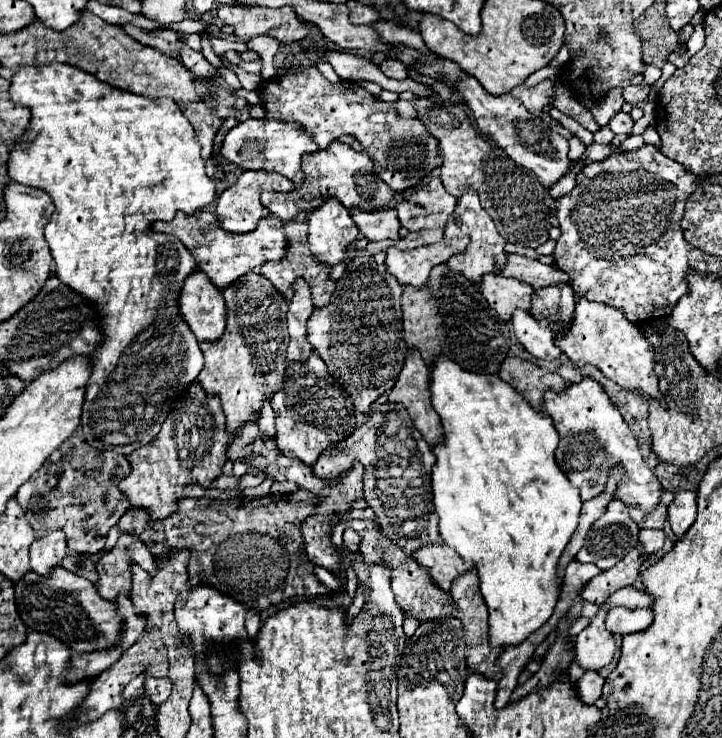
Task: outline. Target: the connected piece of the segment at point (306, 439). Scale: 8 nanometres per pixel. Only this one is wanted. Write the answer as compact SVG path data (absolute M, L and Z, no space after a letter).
M311 352L307 360L289 364L285 384L273 394L271 406L275 410L279 448L289 456L297 456L309 466L317 462L321 450L329 448L337 440L347 438L355 428L353 400L349 394L345 394L343 386L335 378L331 380L327 366L321 362L317 352Z

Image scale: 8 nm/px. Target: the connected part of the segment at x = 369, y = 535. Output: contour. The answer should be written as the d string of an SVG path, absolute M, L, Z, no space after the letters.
M353 520L351 524L336 524L332 528L331 542L338 548L343 544L343 532L346 528L351 527L353 530L359 532L361 536L361 544L359 544L359 550L361 554L365 556L365 562L367 564L377 564L377 562L385 562L387 566L393 568L393 592L395 592L395 598L397 602L401 604L401 608L405 610L405 614L413 614L417 616L419 620L433 620L433 618L439 618L439 616L451 616L457 611L457 606L451 598L449 592L441 590L427 568L423 568L413 556L409 556L397 542L393 542L391 538L387 538L371 520Z

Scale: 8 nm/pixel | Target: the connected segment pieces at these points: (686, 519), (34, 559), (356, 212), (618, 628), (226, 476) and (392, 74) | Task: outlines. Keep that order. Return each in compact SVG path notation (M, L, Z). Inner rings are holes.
M675 490L675 498L669 504L667 520L677 538L681 538L687 532L687 528L695 522L695 510L697 510L695 498L697 494L693 490Z
M55 530L43 538L37 538L31 544L31 570L37 574L49 574L49 570L67 556L67 542L65 532Z
M351 208L351 216L355 226L373 242L377 240L397 240L399 238L399 220L395 210L391 208L381 208L381 210L361 210L361 208Z
M611 608L607 614L607 628L613 634L627 636L635 632L643 632L653 624L653 610L629 610L629 608Z
M227 460L221 476L217 476L211 486L219 488L219 490L227 490L227 488L237 488L237 484L239 484L239 480L233 480L233 476L231 476L231 460Z
M387 58L387 60L383 60L383 62L379 64L379 70L381 70L387 78L393 78L393 80L403 80L403 78L407 78L407 66L403 66L403 62L399 62L399 60Z

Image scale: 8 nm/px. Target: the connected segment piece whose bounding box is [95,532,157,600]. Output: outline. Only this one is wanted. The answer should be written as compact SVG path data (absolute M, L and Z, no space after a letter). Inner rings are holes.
M133 532L121 534L113 550L101 552L101 558L95 564L95 570L99 574L99 580L95 584L97 592L105 600L115 600L119 592L129 592L131 586L131 574L129 574L129 562L141 564L147 572L155 572L155 556L149 554L145 542L137 538Z

